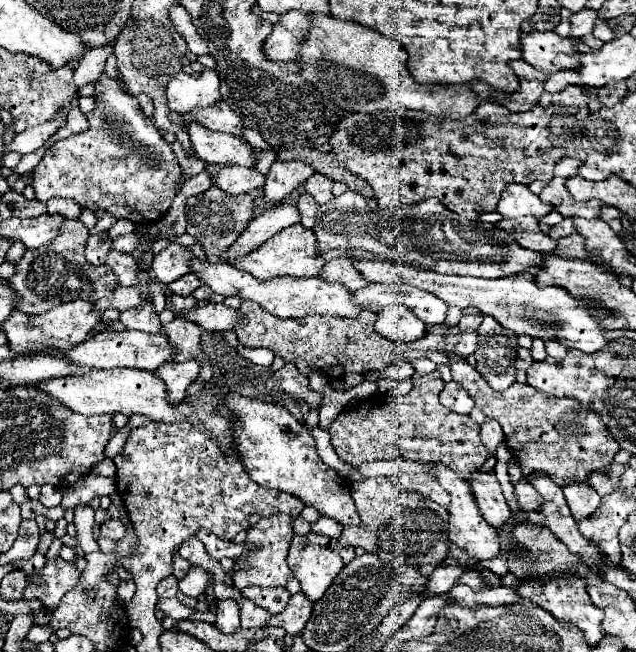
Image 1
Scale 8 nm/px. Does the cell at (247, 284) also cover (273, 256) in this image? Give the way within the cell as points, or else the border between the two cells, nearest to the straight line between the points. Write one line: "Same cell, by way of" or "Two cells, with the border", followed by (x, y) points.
Two cells, with the border (233, 264), (233, 267), (246, 271), (253, 275), (255, 279), (261, 281), (284, 276), (294, 278), (317, 276)

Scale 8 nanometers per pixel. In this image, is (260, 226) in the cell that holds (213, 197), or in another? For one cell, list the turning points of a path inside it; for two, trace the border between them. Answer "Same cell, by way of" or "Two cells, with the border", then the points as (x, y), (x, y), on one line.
Two cells, with the border (223, 259), (224, 252), (230, 246), (233, 246), (233, 243), (245, 230), (249, 221), (257, 216), (257, 213)

